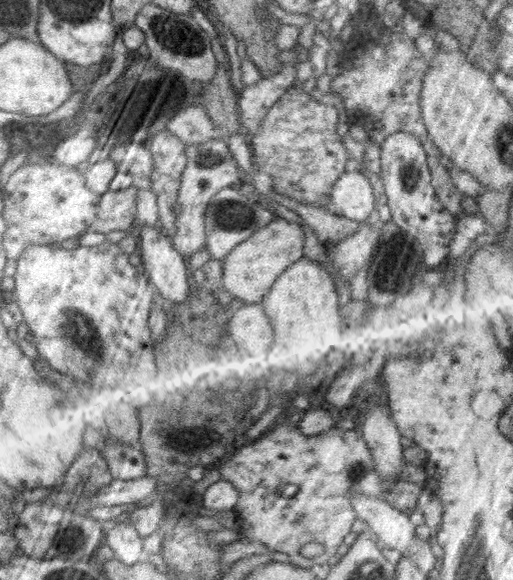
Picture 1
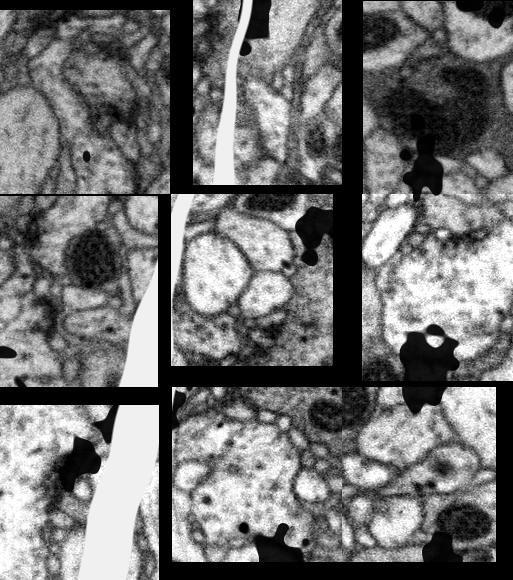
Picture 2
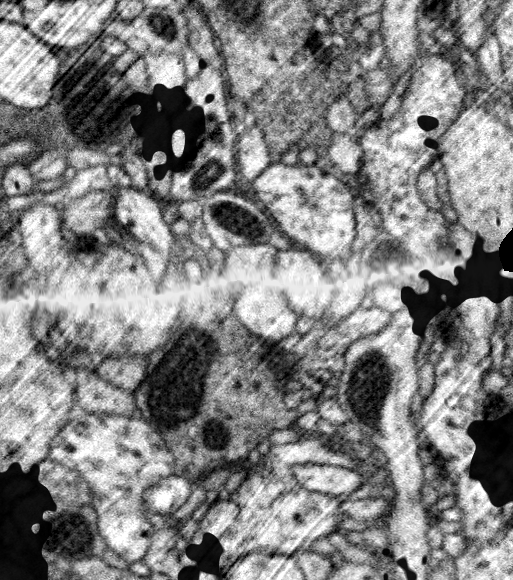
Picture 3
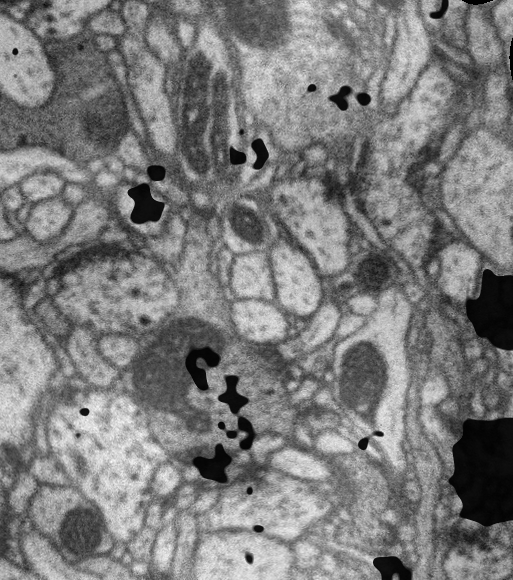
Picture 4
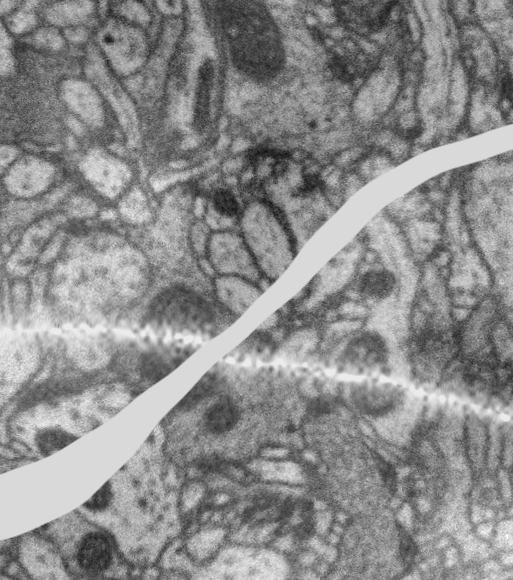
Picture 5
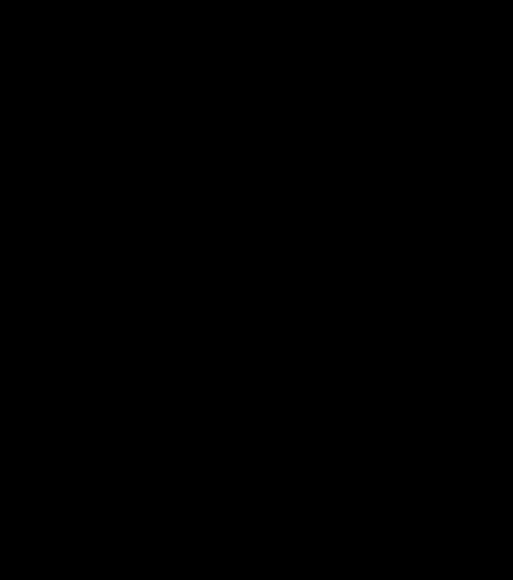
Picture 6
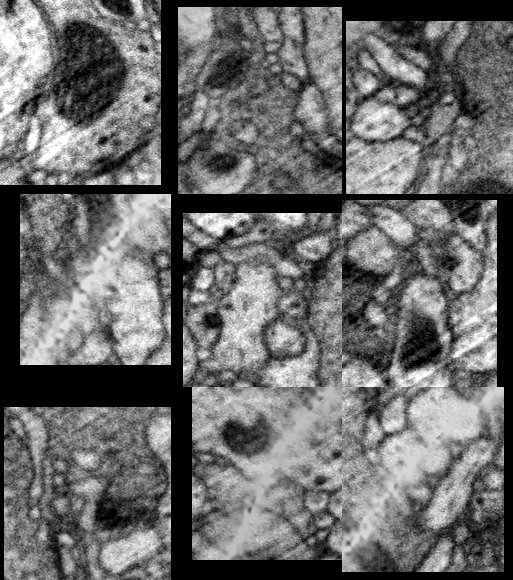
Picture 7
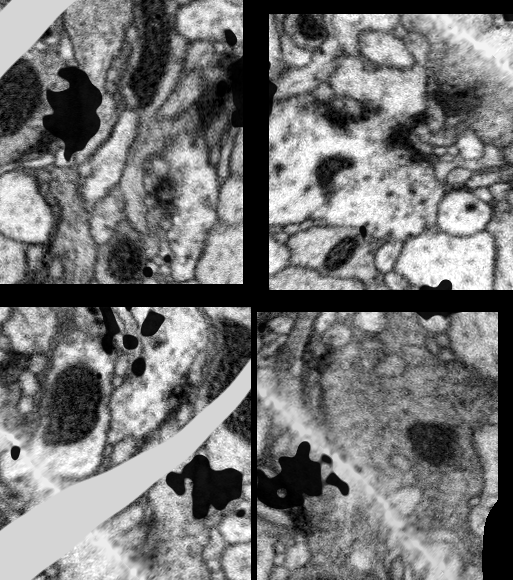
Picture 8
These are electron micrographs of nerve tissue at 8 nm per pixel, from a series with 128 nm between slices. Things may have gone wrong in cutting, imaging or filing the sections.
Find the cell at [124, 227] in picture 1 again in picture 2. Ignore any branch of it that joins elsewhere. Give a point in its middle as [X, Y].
[439, 211]

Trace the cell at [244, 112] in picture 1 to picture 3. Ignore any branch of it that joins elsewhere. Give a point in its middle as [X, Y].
[253, 156]

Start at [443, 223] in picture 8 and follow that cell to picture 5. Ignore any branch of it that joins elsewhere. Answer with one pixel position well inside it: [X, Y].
[206, 541]

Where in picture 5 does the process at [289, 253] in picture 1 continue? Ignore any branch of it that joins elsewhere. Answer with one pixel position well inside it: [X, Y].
[228, 253]

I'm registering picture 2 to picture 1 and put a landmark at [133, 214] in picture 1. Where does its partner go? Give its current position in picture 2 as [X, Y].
[405, 208]

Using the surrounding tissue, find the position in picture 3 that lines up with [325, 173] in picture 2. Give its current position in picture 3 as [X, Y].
[212, 180]

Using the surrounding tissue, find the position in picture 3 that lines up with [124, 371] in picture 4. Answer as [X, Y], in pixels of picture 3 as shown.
[134, 383]

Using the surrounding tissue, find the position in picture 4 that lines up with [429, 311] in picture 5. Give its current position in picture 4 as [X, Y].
[420, 299]

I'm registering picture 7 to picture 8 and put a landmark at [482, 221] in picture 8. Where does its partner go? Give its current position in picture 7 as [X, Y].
[392, 122]

